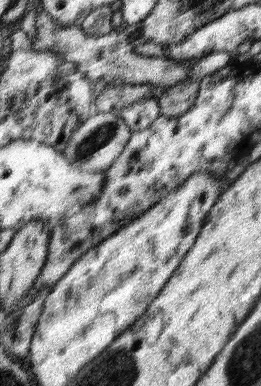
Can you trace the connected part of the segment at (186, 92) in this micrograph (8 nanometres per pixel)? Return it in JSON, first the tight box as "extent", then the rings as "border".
{"extent":[158,79,199,118],"border":[[[187,79],[161,91],[158,104],[162,115],[176,118],[187,113],[196,100],[199,84],[198,80]]]}

